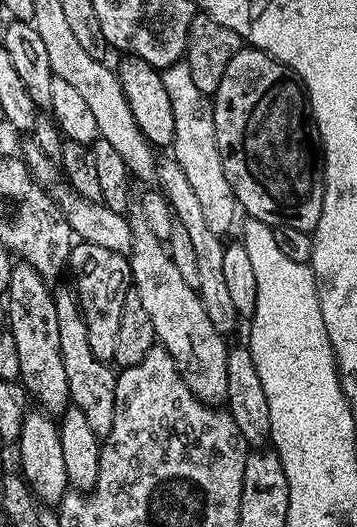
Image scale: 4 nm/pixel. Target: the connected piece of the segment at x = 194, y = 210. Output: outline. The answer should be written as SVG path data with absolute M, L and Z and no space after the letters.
M161 159L157 162L156 184L160 192L165 194L169 200L169 206L173 209L173 216L176 224L182 225L187 230L187 236L191 238L191 244L195 247L195 259L199 266L199 287L197 292L201 295L201 302L207 311L211 323L215 323L215 331L222 335L229 335L229 332L239 324L239 318L235 311L235 303L231 300L231 294L227 288L227 282L223 276L223 251L226 242L207 227L206 220L202 216L202 207L189 180L183 175L179 163L172 159Z

